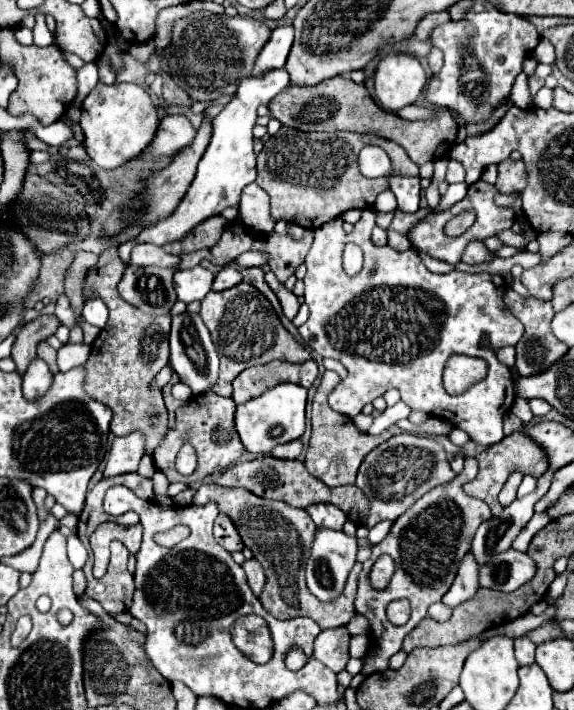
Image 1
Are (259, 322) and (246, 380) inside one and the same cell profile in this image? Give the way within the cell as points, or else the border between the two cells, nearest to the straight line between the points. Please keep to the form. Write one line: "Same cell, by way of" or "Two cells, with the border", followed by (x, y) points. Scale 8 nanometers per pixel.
Two cells, with the border (249, 368), (257, 365), (266, 365), (276, 360), (299, 364), (312, 358)

